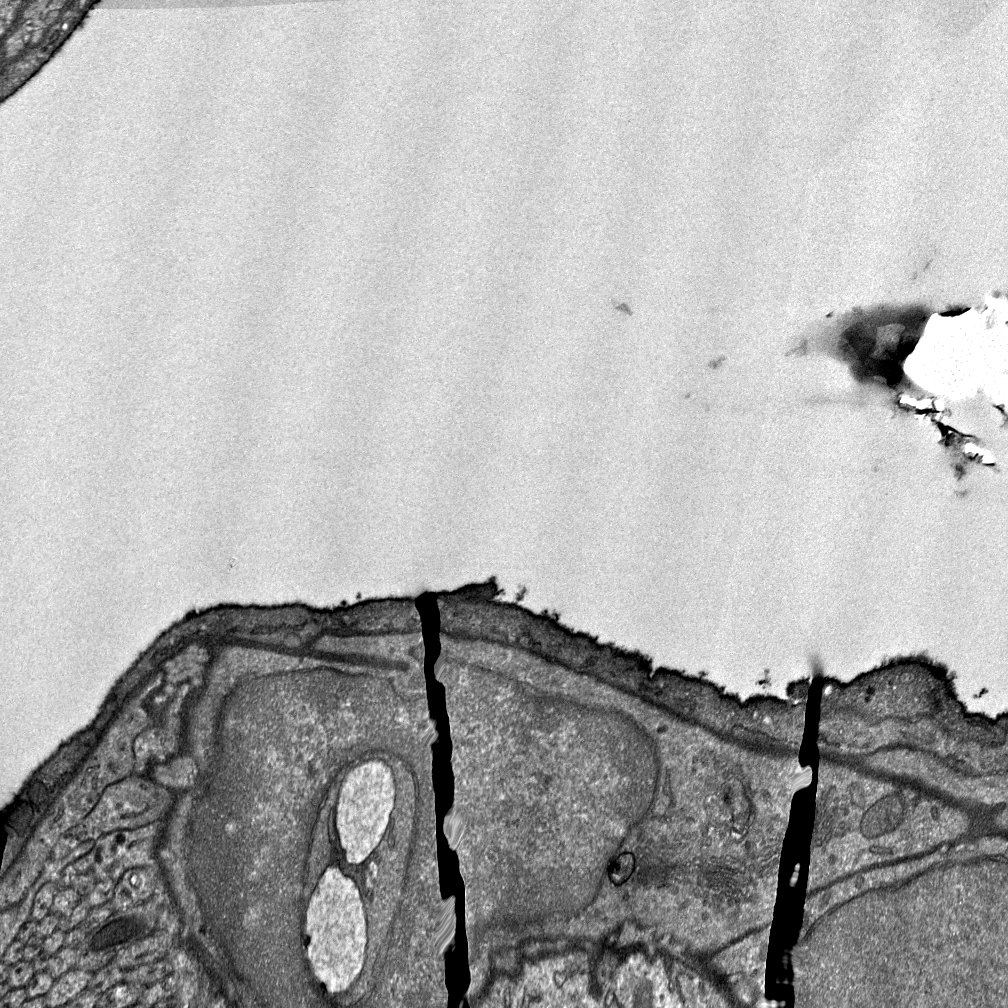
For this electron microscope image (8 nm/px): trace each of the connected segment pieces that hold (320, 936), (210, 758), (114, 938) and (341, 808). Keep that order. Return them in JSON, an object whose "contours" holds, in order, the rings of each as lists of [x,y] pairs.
{"contours":[[[[336,866],[323,874],[311,899],[304,901],[307,960],[314,978],[331,994],[349,989],[359,977],[367,954],[367,924],[356,883]]],[[[230,647],[225,648],[219,656],[216,657],[216,662],[211,669],[206,669],[205,672],[205,689],[199,702],[193,708],[188,724],[188,736],[187,744],[190,754],[195,759],[198,766],[200,779],[208,778],[211,774],[211,764],[216,760],[216,744],[219,736],[219,719],[221,718],[221,712],[227,702],[228,698],[234,693],[234,691],[241,686],[244,682],[275,674],[287,674],[292,672],[305,672],[312,669],[333,669],[345,674],[352,675],[377,675],[379,670],[379,662],[344,662],[337,660],[324,660],[309,653],[296,652],[296,651],[281,651],[280,649],[266,649],[266,648],[248,648],[248,647]]],[[[161,875],[157,876],[154,892],[148,900],[129,909],[116,911],[98,927],[91,930],[76,948],[75,968],[95,973],[110,964],[119,952],[144,940],[154,931],[166,931],[171,936],[173,948],[179,946],[183,921],[169,885],[166,886],[166,883],[166,878]]],[[[370,760],[350,768],[345,774],[336,807],[336,829],[349,864],[362,864],[369,859],[384,836],[394,803],[394,777],[384,762]]]]}

